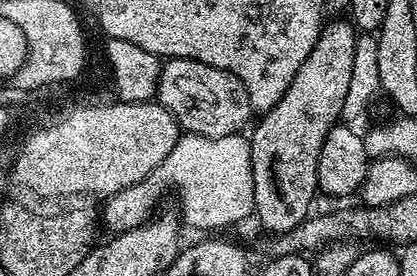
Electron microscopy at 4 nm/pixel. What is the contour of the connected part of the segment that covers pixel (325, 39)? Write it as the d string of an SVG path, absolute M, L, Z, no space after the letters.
M328 21L319 31L317 44L313 44L313 52L305 56L305 64L297 68L297 76L293 76L293 84L277 100L274 108L266 111L259 123L254 123L255 131L249 134L251 143L251 159L253 160L253 192L255 193L254 217L272 235L283 234L292 230L297 224L310 215L311 202L318 193L317 165L320 160L321 147L329 131L339 121L345 102L345 96L353 92L351 86L355 82L355 37L357 31L350 21Z

